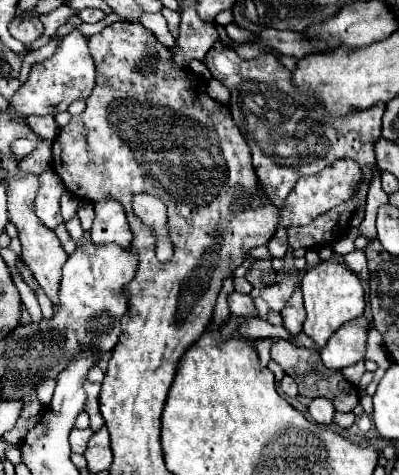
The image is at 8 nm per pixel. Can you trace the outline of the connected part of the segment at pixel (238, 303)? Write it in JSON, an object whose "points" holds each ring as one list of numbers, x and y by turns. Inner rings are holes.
{"points":[[232,293,228,297,228,305,230,305,230,311,234,317,244,317,244,319,252,319,252,317,258,317,258,311,254,307,254,301,250,295,242,295,242,293]]}

